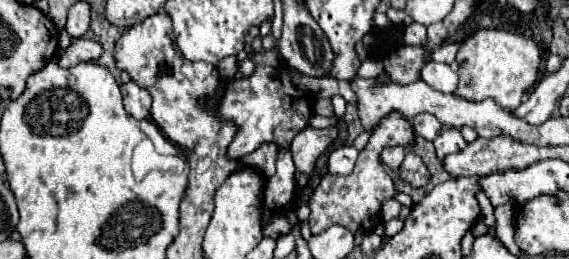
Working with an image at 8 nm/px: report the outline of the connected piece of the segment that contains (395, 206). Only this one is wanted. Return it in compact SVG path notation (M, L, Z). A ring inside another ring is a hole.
M388 199L386 203L382 203L382 209L380 209L380 217L384 219L384 221L388 221L388 219L394 219L398 213L400 213L400 203L396 201L396 199Z

